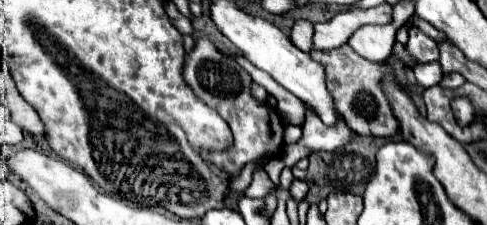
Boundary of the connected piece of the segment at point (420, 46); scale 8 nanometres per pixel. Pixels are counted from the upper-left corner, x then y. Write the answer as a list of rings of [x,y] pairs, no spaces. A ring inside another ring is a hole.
[[[409,28],[407,50],[419,60],[419,64],[433,62],[439,58],[439,46],[435,44],[435,40],[431,40],[427,34],[419,32],[417,28]]]

